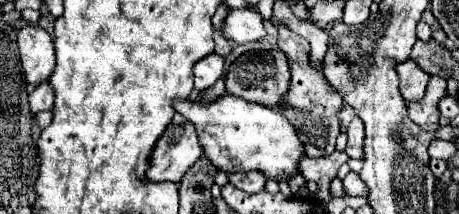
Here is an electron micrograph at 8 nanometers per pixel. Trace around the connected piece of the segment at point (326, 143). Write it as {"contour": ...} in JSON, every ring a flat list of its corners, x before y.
{"contour":[[273,22,273,26,277,28,277,46,281,52,285,52,289,60,289,70,291,70,291,86,289,86,289,92,285,94,285,100,287,104,291,104,291,108,295,108,295,112,283,112,283,116,295,124,295,130,299,132,299,138,303,140,307,156,315,156,315,158,329,156,335,152,335,138,341,132,339,120,335,114,341,110,343,98,339,96,339,92,331,88,331,84,327,84,321,72,311,68,307,40,291,32,285,22,279,22,279,24]]}

